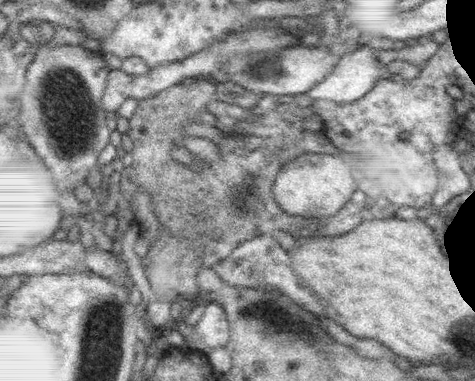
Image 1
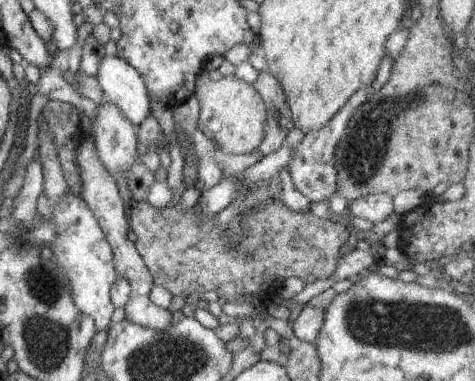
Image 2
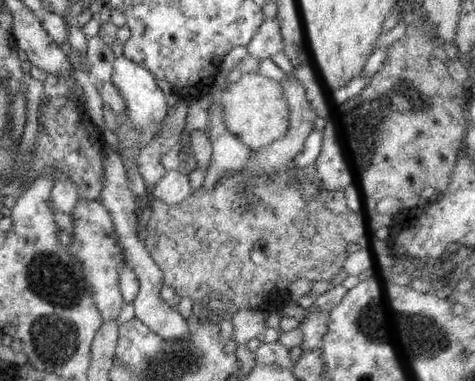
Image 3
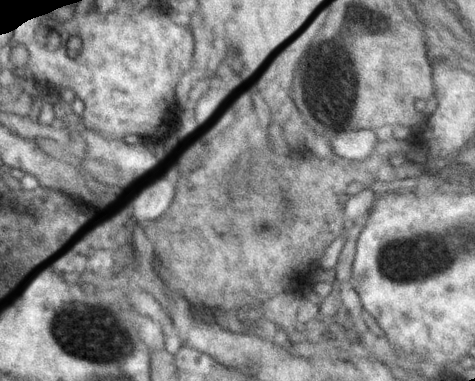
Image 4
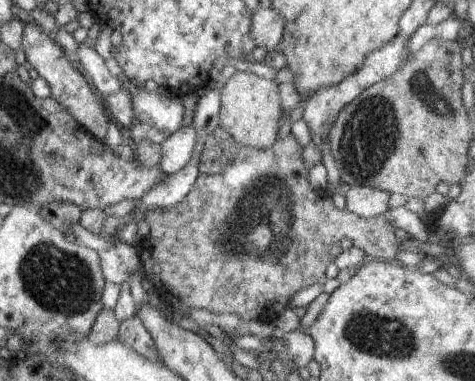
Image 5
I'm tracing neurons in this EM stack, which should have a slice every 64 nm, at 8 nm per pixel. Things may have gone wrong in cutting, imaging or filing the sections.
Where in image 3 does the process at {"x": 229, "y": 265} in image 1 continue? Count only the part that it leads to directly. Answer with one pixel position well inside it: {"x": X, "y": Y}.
{"x": 335, "y": 166}

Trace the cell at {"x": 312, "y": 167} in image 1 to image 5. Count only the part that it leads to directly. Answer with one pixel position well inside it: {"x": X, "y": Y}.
{"x": 251, "y": 107}

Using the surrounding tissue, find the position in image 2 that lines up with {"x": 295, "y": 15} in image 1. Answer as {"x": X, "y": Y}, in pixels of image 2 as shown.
{"x": 52, "y": 130}

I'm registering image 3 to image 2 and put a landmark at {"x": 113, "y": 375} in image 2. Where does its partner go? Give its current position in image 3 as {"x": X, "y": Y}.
{"x": 119, "y": 374}

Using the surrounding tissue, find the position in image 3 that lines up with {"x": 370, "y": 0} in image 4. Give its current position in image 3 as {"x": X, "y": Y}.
{"x": 425, "y": 82}

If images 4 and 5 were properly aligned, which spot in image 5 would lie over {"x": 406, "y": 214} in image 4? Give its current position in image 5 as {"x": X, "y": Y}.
{"x": 389, "y": 288}

